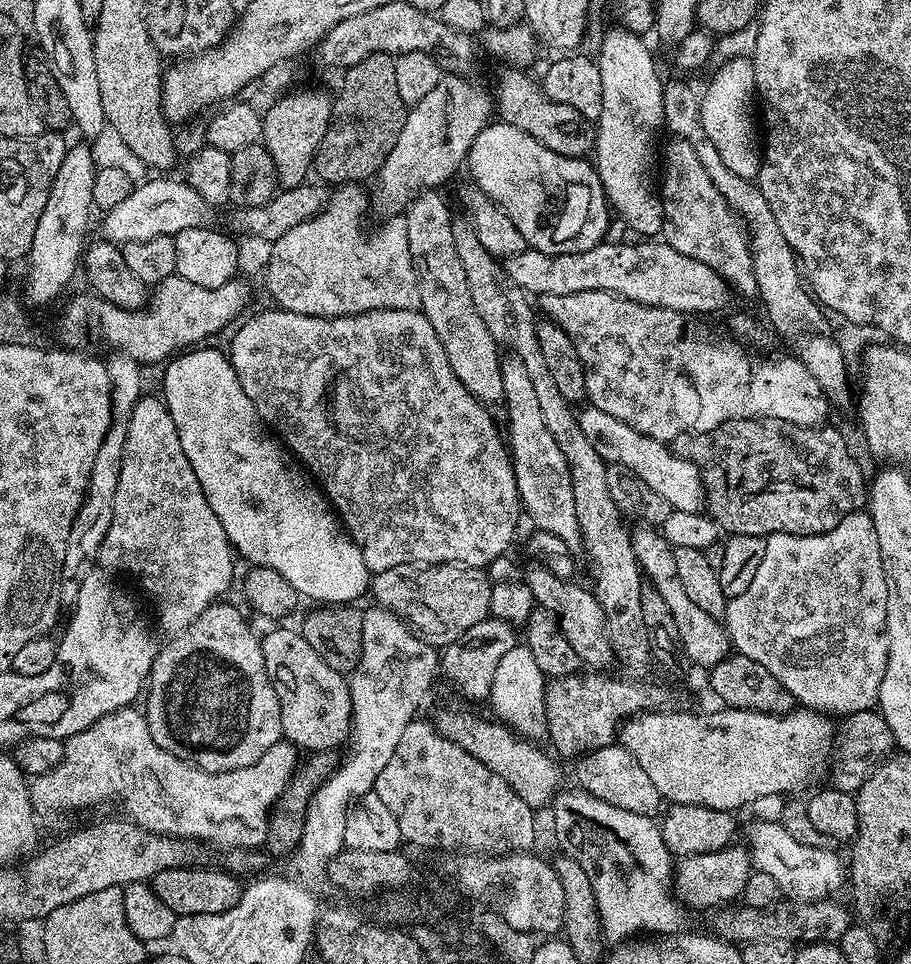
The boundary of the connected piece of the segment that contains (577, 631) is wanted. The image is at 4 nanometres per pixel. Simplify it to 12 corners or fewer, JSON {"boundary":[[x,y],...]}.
{"boundary":[[523,573],[537,605],[562,626],[581,665],[613,663],[595,591],[550,574]]}

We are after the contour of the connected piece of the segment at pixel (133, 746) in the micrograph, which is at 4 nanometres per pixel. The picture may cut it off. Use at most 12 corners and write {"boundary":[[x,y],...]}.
{"boundary":[[135,707],[64,741],[30,784],[41,817],[120,800],[138,827],[259,849],[291,742],[207,772]]}

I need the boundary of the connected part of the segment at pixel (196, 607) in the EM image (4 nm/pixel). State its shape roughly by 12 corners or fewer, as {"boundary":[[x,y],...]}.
{"boundary":[[159,395],[128,423],[99,563],[186,631],[234,549]]}

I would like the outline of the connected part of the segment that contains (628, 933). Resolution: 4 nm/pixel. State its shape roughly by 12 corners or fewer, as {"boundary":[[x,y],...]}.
{"boundary":[[589,792],[552,801],[615,946],[675,934],[674,857],[652,816]]}

